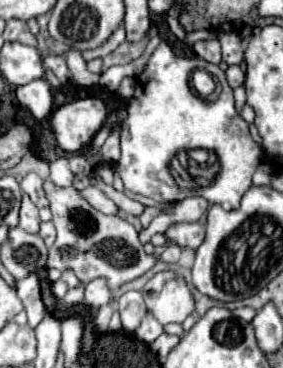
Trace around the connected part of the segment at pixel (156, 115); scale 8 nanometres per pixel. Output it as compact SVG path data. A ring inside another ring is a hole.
M166 41L158 45L154 55L148 61L146 71L136 81L136 93L128 101L128 117L122 123L120 143L122 143L122 157L116 167L120 173L124 187L132 193L156 199L156 201L182 201L188 195L200 195L208 199L208 203L218 203L224 209L238 209L242 195L252 187L252 175L262 159L262 147L250 137L248 125L242 119L242 115L234 107L234 93L232 87L226 83L224 71L220 71L220 83L222 93L216 101L208 101L198 97L190 87L190 73L202 65L202 59L198 57L178 57L170 49ZM190 149L206 149L210 153L216 153L218 157L218 169L214 171L214 177L210 177L210 183L206 187L182 187L182 181L176 179L170 173L170 163L178 155L178 151L190 151Z

